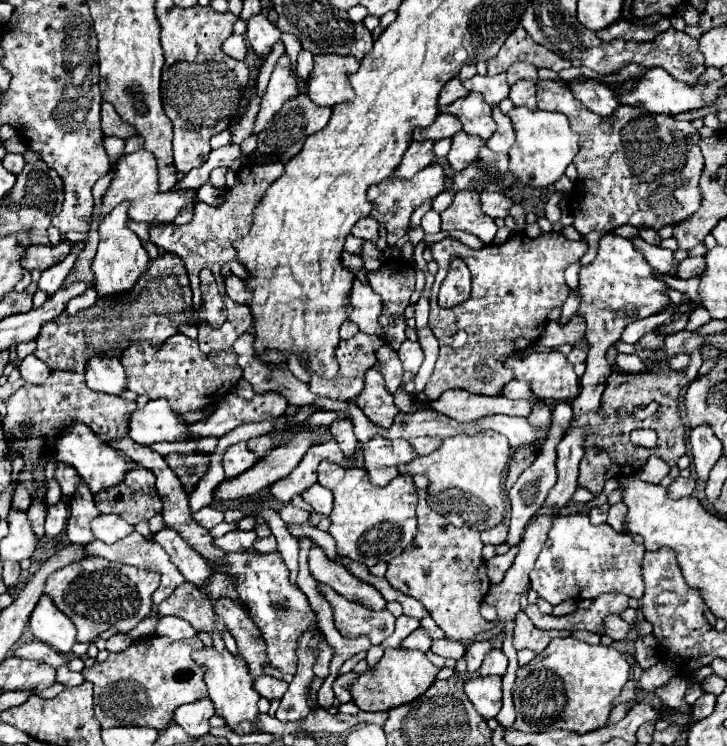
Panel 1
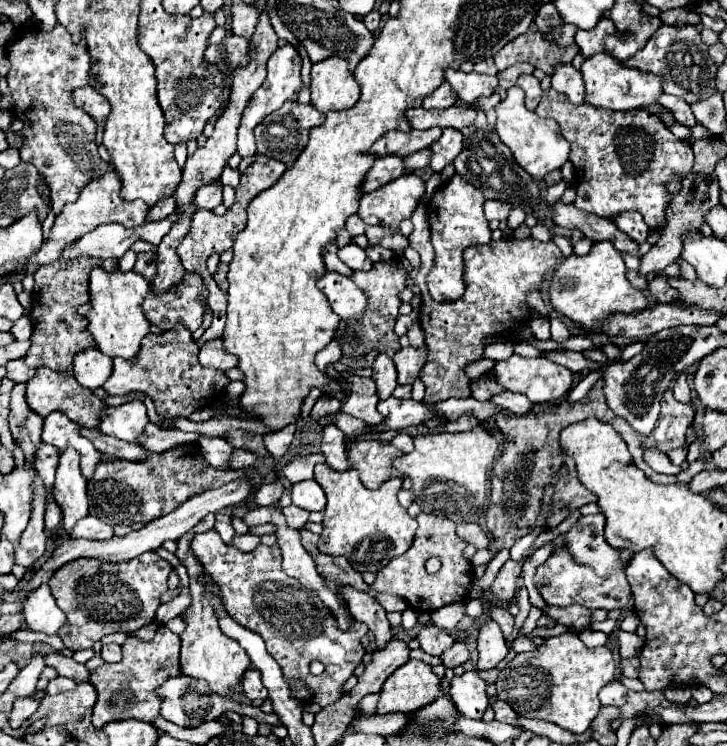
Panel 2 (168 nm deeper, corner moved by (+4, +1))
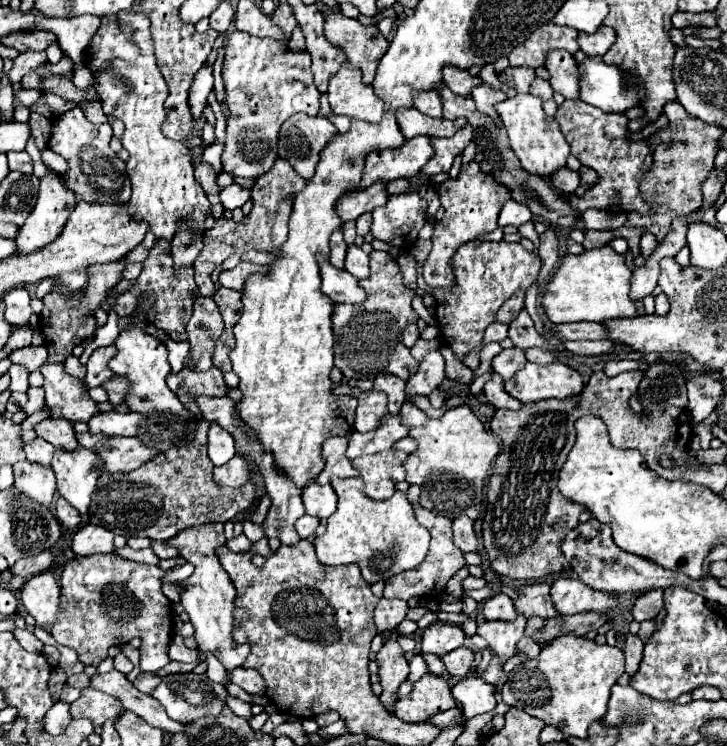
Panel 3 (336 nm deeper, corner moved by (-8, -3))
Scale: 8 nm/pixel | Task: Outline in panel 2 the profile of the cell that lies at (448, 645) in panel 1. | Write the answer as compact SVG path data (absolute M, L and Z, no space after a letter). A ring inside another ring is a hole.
M424 626L418 632L416 640L420 642L420 648L432 656L440 656L444 650L448 650L454 644L454 636L436 626Z

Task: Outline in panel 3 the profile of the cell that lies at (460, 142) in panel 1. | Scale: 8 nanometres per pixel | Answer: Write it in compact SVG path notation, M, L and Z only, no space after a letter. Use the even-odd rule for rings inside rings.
M470 124L460 128L452 138L430 138L432 148L434 148L434 156L424 164L422 174L434 176L434 174L450 170L454 156L460 154L468 146L470 140L472 140L472 126Z

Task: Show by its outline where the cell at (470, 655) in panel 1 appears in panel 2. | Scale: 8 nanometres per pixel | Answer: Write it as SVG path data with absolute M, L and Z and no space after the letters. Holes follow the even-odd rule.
M454 642L454 646L450 650L446 650L442 656L442 664L446 668L456 668L456 666L464 666L470 660L470 650L464 642Z

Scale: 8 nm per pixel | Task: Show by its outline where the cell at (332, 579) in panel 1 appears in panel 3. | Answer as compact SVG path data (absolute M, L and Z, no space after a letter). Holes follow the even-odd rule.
M396 638L386 640L382 650L376 654L376 662L378 662L378 676L380 676L380 686L382 686L380 702L384 704L388 712L394 712L394 702L398 700L396 692L400 684L406 682L408 678L408 662Z

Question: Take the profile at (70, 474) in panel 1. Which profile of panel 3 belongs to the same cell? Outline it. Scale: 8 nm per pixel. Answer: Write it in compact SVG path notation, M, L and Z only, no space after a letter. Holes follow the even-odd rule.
M36 438L36 440L24 444L24 452L26 452L26 458L30 462L38 462L42 466L50 466L50 460L52 460L52 454L54 454L54 446L44 442L42 438Z

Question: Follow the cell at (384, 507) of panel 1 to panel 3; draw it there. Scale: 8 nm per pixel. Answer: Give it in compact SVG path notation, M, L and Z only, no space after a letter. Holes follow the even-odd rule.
M332 478L332 488L338 494L338 510L328 518L326 534L314 540L320 564L358 564L364 580L374 584L378 580L388 580L398 572L416 568L426 558L430 534L414 518L404 492L394 492L392 498L378 502L362 492L360 478Z

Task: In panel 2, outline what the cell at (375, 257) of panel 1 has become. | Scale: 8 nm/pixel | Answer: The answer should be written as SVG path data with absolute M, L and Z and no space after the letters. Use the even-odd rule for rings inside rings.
M348 244L344 248L338 250L338 256L344 264L348 264L352 270L370 270L372 268L372 260L368 258L366 250L360 248L358 244Z

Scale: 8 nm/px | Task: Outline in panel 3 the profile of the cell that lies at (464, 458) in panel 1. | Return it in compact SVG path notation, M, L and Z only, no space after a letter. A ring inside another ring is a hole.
M410 400L402 406L402 424L408 426L410 436L418 442L418 448L406 458L406 482L420 486L420 506L448 516L450 520L460 514L476 520L482 518L484 510L484 488L488 482L490 468L500 452L498 438L486 430L486 426L474 416L474 412L462 404L446 410L440 418L430 418L424 410L414 406Z

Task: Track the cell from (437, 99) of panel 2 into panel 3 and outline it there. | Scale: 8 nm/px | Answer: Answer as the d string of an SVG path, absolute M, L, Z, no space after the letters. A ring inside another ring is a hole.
M414 90L414 108L418 108L426 116L440 118L442 116L442 100L436 90Z

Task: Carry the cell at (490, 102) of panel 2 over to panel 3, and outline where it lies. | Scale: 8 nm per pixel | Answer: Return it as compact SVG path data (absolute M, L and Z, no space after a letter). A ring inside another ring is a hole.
M482 82L476 86L476 90L472 90L472 100L476 102L476 108L481 113L489 116L490 118L498 118L496 110L494 110L494 104L506 100L506 94L502 90L496 90L492 88L490 84Z

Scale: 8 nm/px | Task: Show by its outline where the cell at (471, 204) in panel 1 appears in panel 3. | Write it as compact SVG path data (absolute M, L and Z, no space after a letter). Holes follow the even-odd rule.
M476 160L462 164L458 178L442 182L440 186L434 186L434 188L440 196L440 210L434 218L432 252L424 262L424 280L432 288L444 288L444 286L452 284L452 268L450 268L452 254L464 242L496 230L498 212L504 206L504 202L508 202L512 196L506 186L500 186L490 174L484 174Z

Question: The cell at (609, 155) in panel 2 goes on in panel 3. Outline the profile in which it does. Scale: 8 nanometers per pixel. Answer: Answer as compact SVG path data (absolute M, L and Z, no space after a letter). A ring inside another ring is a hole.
M564 100L558 106L558 112L554 116L560 124L560 130L566 136L566 142L570 144L570 152L580 160L582 166L588 166L598 172L598 182L592 186L582 198L578 198L574 193L563 193L569 203L584 212L588 208L598 208L606 210L618 202L618 206L624 212L640 212L648 214L650 206L642 200L638 184L644 178L644 174L652 166L652 148L648 146L646 140L632 142L628 138L628 118L624 114L606 114L594 106L588 106L586 102L580 100Z

